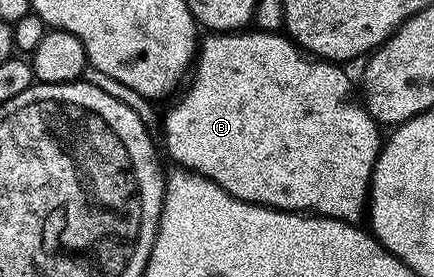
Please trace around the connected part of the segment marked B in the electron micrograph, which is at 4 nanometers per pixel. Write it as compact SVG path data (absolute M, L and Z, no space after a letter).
M242 29L206 34L200 40L187 86L163 111L165 147L178 168L207 177L244 203L360 224L367 215L369 185L383 135L359 98L355 79L341 67L310 55L285 33Z

